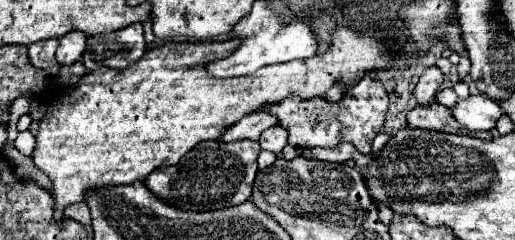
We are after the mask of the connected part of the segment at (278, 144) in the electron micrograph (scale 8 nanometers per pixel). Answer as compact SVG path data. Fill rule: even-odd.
M276 125L276 127L270 127L270 129L266 129L264 133L262 133L262 137L260 137L260 147L262 149L266 149L266 151L272 151L272 153L282 153L282 149L284 149L284 145L288 143L288 133L286 133L286 129L284 127L280 127L280 125Z

